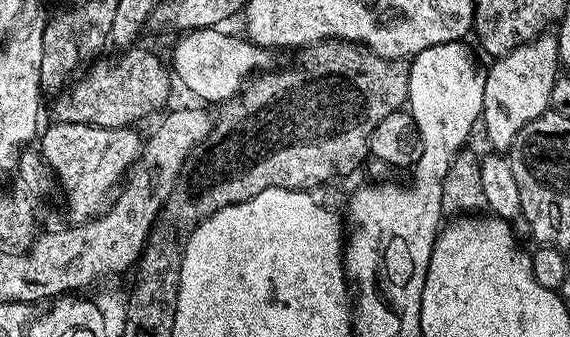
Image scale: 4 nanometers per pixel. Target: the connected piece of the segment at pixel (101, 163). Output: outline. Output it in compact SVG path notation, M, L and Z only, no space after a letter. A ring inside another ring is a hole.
M52 122L47 132L42 132L37 147L44 162L50 167L57 180L58 190L63 190L67 198L67 211L75 223L86 223L103 214L112 202L117 188L126 180L130 170L139 162L139 156L144 146L144 140L139 139L138 130L131 127L97 127L93 123L57 123Z

